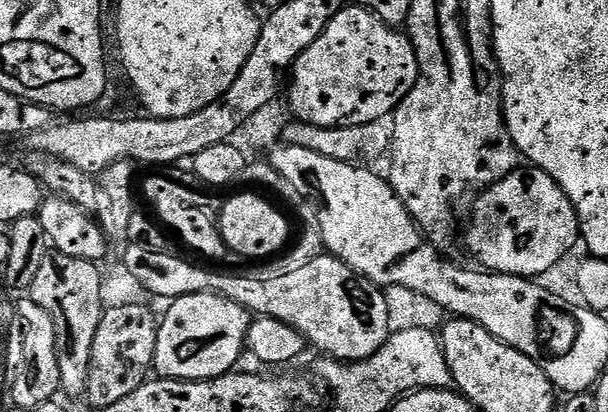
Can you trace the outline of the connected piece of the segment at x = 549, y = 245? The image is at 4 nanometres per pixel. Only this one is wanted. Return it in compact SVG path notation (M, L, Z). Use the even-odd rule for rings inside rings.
M517 167L515 172L483 189L477 196L480 197L472 204L472 217L464 232L464 244L481 269L501 272L503 276L544 278L540 276L546 275L575 244L581 243L580 219L570 198L566 198L562 186L558 186L558 182L554 182L554 178L541 168Z

